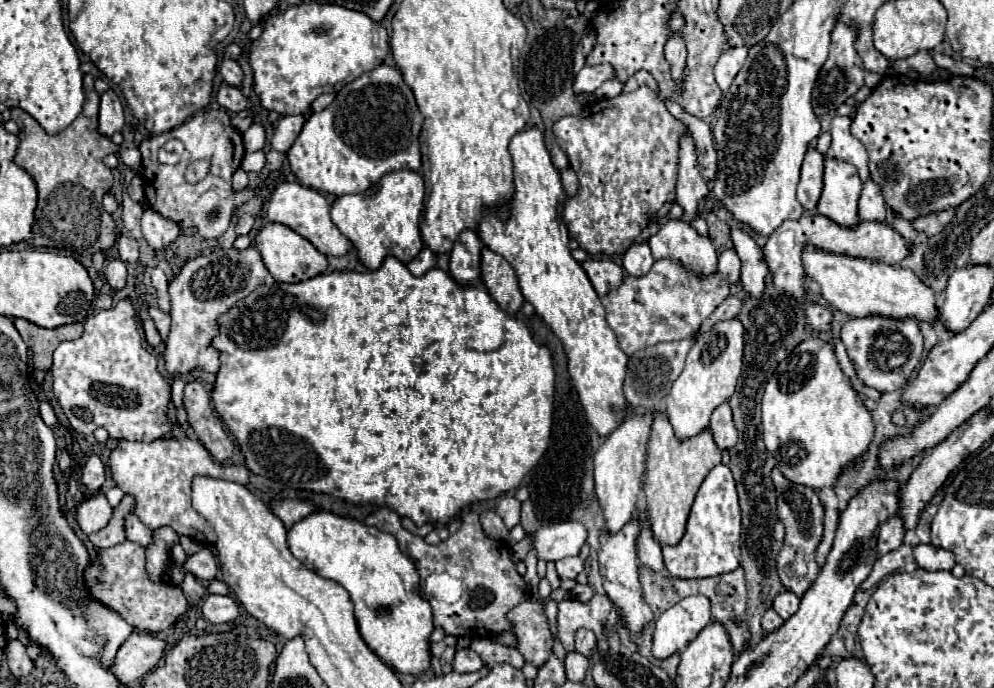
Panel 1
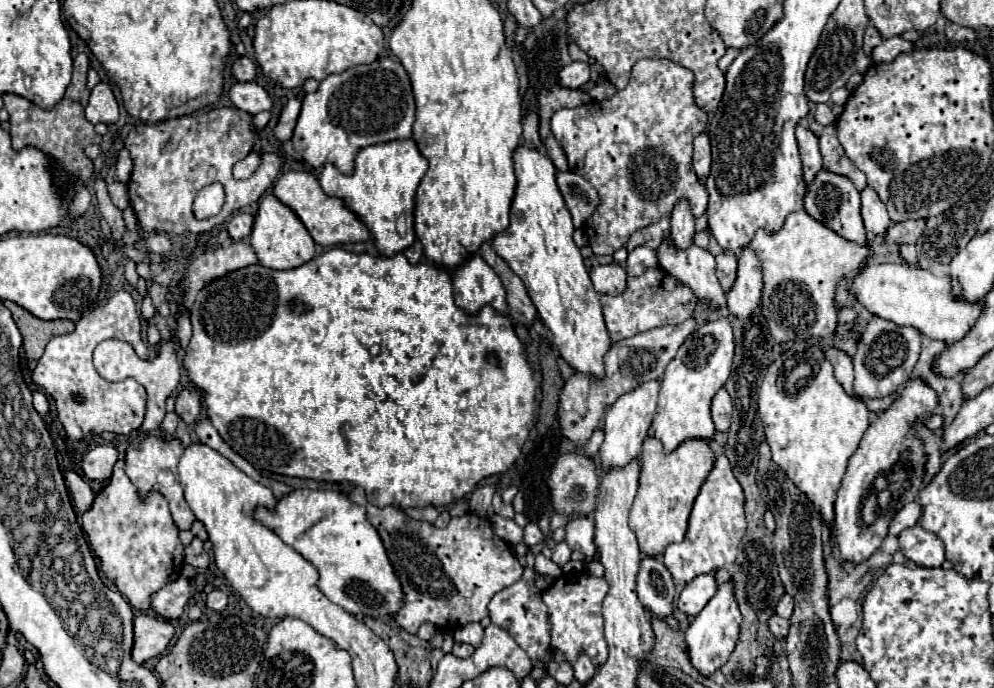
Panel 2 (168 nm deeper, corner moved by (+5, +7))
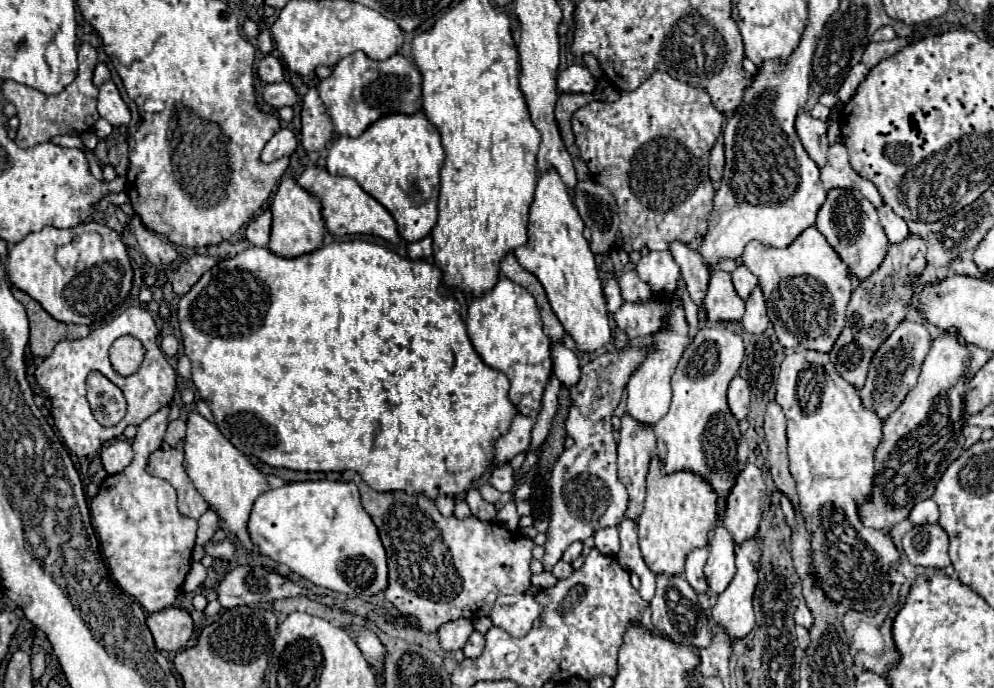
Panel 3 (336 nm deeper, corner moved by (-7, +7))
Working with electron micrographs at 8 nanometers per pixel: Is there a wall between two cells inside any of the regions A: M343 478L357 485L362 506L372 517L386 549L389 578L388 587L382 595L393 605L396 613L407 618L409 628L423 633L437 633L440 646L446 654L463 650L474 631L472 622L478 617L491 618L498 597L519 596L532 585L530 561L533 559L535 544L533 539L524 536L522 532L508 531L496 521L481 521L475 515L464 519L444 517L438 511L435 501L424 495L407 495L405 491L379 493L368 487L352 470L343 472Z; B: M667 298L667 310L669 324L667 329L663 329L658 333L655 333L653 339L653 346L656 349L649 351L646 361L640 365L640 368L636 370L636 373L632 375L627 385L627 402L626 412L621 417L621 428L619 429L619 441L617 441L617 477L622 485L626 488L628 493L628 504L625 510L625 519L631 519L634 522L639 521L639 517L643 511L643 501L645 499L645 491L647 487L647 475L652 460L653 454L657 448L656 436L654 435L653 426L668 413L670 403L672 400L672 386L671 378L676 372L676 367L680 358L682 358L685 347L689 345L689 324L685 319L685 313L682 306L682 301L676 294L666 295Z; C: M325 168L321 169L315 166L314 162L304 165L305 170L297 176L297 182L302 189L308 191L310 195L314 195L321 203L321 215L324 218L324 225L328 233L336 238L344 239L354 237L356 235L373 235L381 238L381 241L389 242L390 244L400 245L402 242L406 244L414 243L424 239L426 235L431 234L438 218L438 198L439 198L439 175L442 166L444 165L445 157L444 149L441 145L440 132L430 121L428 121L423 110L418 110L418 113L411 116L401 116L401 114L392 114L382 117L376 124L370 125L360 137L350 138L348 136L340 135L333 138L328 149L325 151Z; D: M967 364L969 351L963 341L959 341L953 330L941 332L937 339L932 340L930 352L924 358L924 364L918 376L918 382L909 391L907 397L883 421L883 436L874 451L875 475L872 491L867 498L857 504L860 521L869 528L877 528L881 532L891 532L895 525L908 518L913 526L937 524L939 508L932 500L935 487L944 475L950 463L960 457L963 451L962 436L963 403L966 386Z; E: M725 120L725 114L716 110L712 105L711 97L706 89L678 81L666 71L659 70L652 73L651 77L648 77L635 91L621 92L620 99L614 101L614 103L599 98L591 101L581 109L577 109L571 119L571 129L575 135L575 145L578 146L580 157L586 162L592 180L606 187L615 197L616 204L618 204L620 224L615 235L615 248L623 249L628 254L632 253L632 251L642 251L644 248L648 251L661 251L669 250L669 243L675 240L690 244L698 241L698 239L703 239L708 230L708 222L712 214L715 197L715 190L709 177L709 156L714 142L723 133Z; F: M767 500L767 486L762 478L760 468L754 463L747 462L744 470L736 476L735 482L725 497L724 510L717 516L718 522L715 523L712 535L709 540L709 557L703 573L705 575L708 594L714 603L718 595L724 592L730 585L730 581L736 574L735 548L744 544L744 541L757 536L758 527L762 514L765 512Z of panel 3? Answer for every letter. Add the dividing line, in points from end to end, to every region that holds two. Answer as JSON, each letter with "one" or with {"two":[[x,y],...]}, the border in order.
{"A":{"two":[[472,621],[463,617],[456,618],[445,623],[437,632]]},"B":{"two":[[626,411],[639,422],[652,426]]},"C":{"two":[[324,168],[331,174],[353,178],[391,216],[402,241]]},"D":{"two":[[930,498],[921,500],[909,512],[908,517]]},"E":"one","F":{"two":[[718,520],[726,529],[735,547]]}}

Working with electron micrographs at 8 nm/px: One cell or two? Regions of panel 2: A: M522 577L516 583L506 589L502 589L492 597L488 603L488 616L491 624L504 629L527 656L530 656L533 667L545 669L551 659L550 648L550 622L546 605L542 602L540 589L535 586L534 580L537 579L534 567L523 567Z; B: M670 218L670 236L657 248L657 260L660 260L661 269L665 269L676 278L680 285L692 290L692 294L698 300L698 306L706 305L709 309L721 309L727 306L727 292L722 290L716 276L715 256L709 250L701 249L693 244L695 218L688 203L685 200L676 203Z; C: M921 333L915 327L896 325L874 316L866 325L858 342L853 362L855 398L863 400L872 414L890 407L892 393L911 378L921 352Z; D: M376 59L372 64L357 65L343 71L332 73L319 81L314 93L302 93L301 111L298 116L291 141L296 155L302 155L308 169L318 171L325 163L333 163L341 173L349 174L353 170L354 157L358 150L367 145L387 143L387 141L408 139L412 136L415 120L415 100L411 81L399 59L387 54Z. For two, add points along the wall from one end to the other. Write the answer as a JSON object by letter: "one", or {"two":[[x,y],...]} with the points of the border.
{"A":"one","B":{"two":[[668,236],[669,242],[677,248],[686,248],[693,244]]},"C":{"two":[[891,396],[866,399],[864,401]]},"D":"one"}

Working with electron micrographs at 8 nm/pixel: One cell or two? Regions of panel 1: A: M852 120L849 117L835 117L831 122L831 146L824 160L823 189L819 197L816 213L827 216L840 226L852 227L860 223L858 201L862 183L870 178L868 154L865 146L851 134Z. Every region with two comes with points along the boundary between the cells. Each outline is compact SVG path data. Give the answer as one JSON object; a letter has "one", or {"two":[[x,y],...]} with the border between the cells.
{"A":{"two":[[826,157],[836,157],[851,163],[856,168],[862,182]]}}

